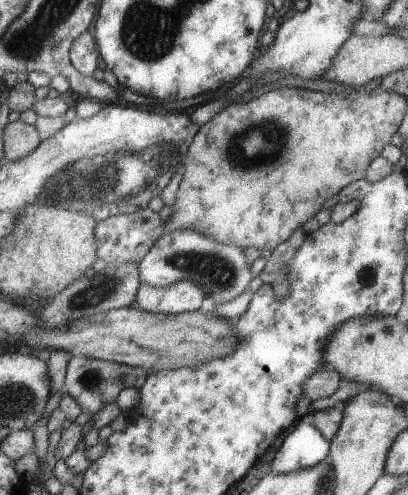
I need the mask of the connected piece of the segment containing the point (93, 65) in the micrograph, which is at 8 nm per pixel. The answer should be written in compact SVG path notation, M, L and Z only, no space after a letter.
M86 30L76 36L70 48L70 59L72 65L85 76L92 76L94 71L99 68L100 54L92 33Z

